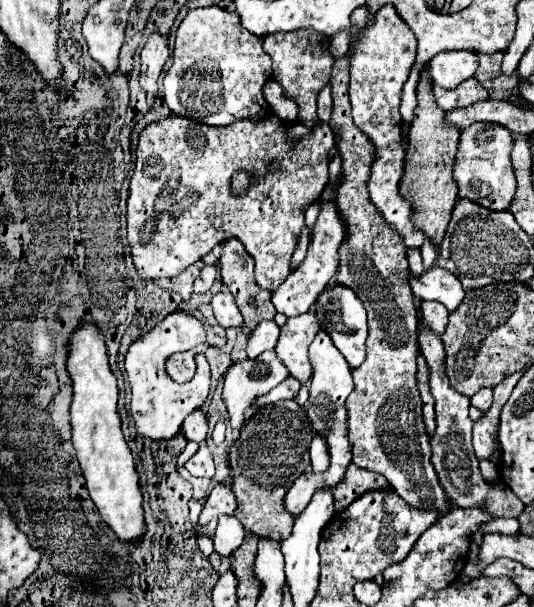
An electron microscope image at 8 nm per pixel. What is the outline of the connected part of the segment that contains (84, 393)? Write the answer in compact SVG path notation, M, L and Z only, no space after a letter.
M82 325L74 339L70 339L68 353L68 373L74 383L74 403L72 403L72 443L78 453L82 473L86 477L86 487L92 501L96 503L100 517L116 537L124 543L140 543L146 533L140 477L134 465L128 443L124 441L118 417L118 387L116 377L110 371L106 345L100 329L96 325Z

